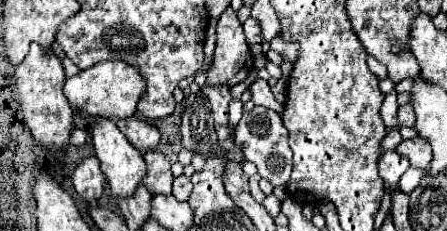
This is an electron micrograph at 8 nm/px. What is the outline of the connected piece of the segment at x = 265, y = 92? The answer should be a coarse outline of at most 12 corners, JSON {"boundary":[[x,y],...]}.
{"boundary":[[265,79],[251,85],[253,103],[275,109],[281,105],[275,101],[271,87]]}

